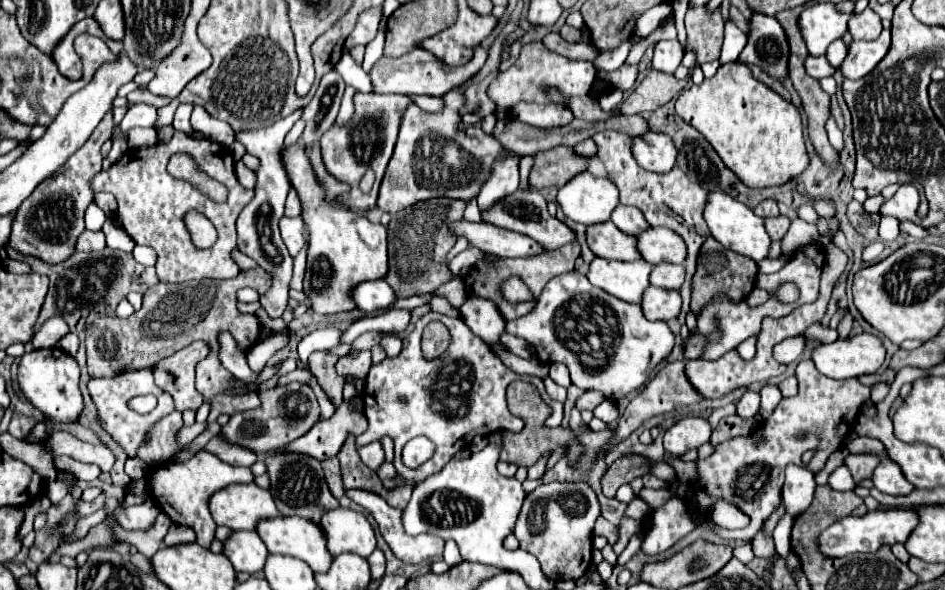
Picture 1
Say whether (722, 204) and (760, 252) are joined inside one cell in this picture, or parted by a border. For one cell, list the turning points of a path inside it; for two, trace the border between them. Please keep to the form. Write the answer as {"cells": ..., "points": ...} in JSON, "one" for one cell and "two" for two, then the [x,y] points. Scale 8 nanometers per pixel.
{"cells":"one","points":[[746,237]]}

